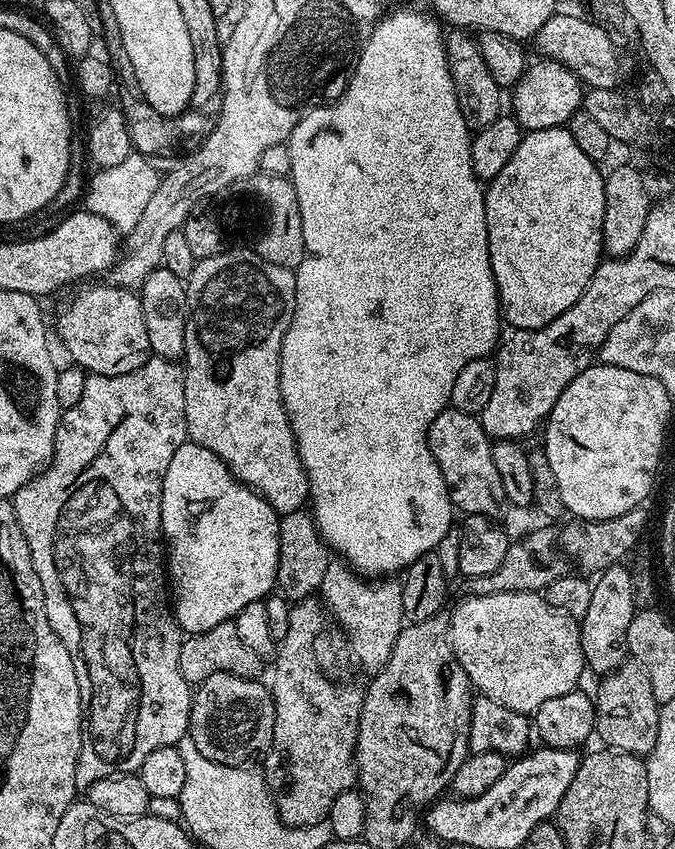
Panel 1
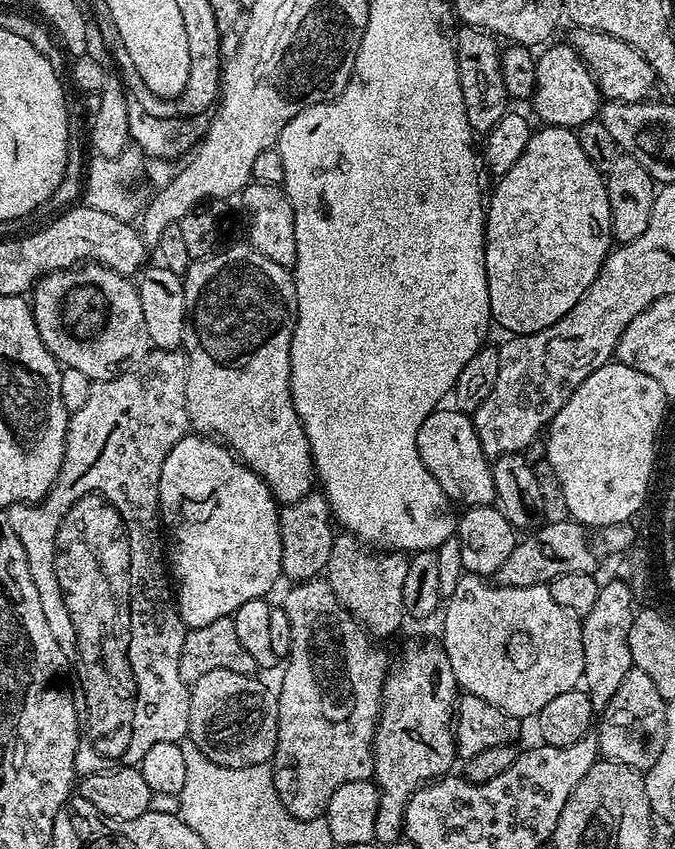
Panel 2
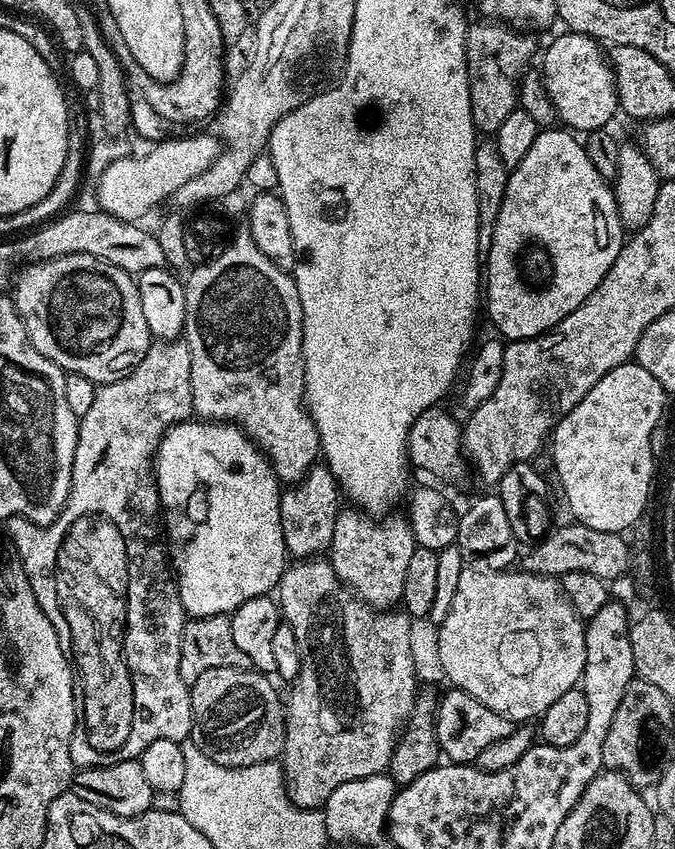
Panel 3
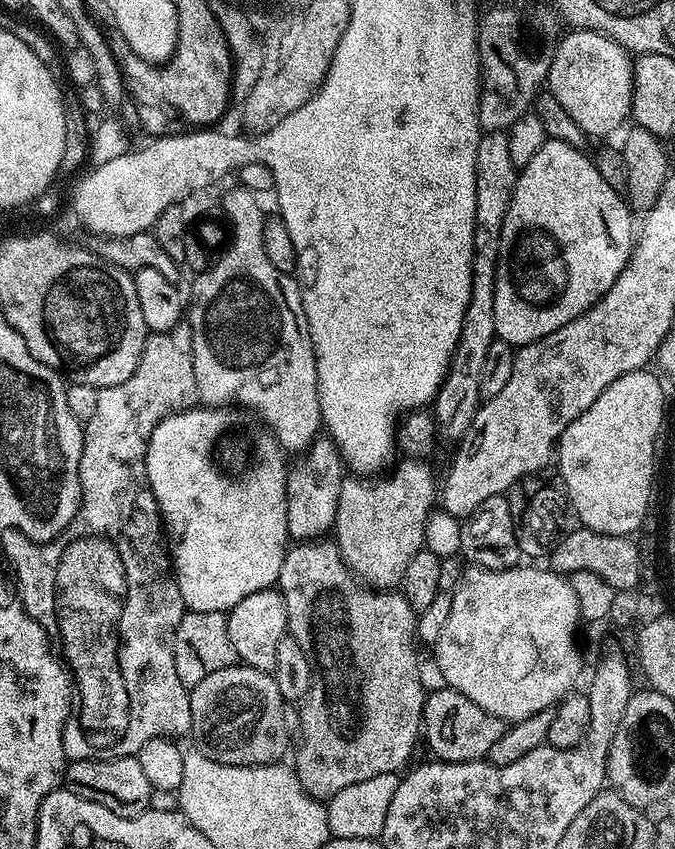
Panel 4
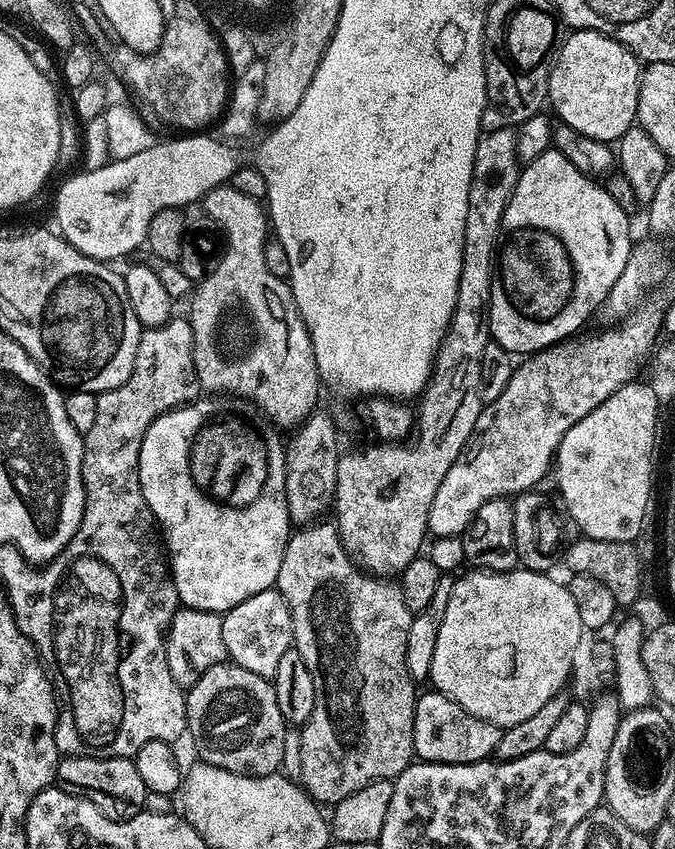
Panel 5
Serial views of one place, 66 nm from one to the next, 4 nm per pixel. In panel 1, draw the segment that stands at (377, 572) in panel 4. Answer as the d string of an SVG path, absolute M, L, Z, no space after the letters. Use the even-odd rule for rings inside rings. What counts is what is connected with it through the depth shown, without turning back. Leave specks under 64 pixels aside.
M332 562L329 563L326 574L322 574L318 596L336 623L344 629L359 671L368 672L367 674L380 672L390 658L398 634L406 626L401 581L396 578L365 578L349 568L347 563Z

